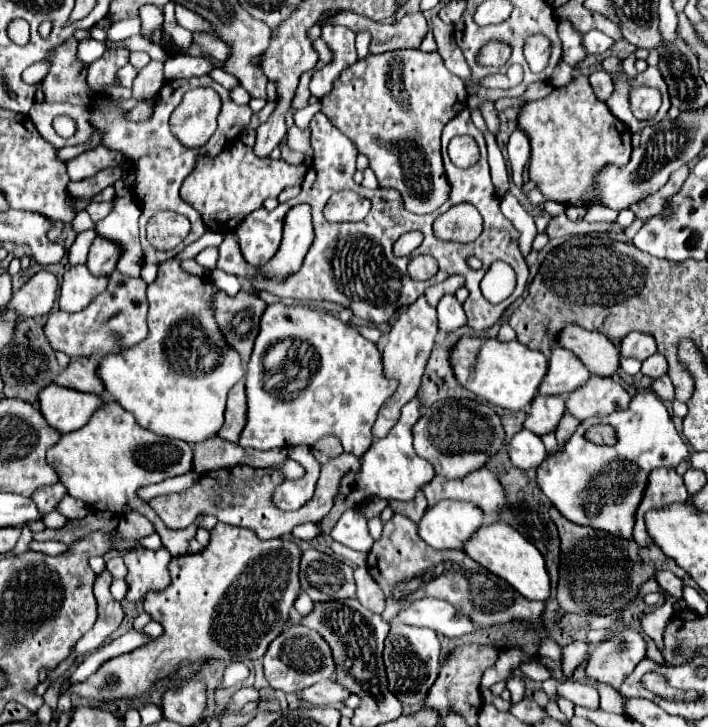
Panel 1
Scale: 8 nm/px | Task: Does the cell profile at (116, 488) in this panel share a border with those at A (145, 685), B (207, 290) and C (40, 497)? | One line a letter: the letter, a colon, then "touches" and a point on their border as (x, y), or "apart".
A: touches (179, 554)
B: touches (147, 428)
C: touches (64, 486)

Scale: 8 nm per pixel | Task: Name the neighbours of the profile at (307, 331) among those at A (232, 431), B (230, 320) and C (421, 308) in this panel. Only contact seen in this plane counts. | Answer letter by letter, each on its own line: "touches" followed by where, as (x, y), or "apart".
A: touches (245, 410)
B: touches (257, 334)
C: touches (389, 398)

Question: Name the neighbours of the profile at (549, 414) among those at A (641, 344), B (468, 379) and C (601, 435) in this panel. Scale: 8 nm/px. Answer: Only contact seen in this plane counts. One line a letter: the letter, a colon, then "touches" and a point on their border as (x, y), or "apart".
A: apart
B: touches (531, 402)
C: apart

